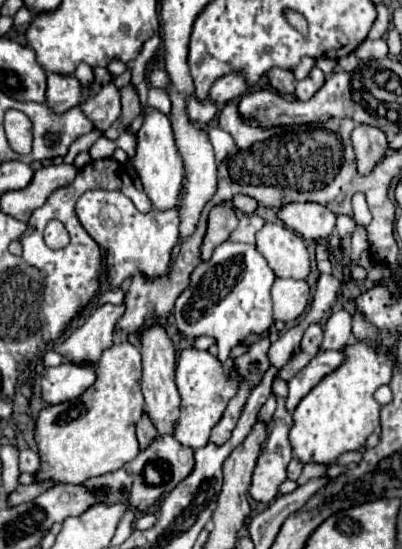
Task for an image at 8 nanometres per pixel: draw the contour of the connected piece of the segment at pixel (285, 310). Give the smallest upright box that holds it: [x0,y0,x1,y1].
[271,278,311,322]

